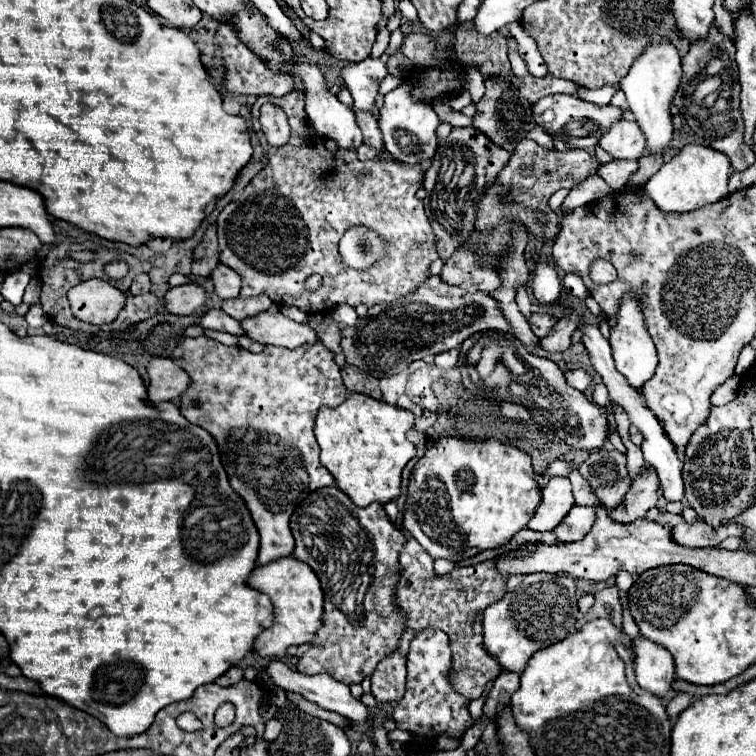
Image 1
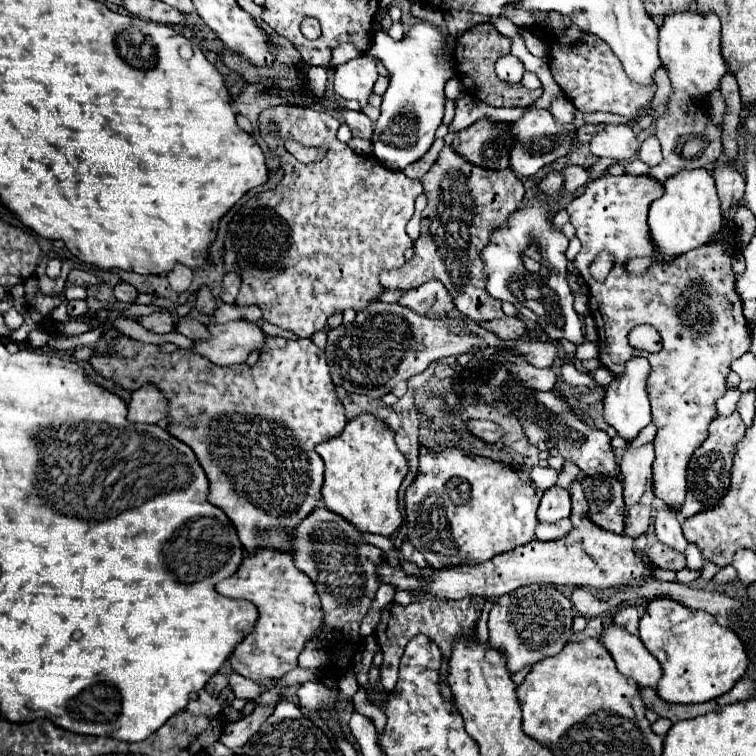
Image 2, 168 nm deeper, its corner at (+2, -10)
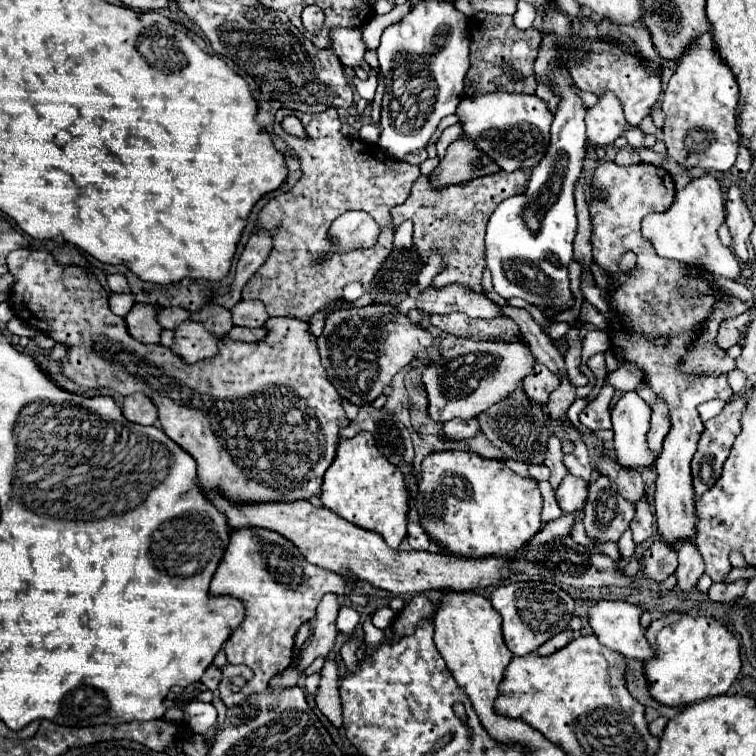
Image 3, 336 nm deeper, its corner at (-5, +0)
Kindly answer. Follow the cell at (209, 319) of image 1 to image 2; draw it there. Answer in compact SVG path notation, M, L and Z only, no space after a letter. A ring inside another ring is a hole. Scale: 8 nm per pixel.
M182 317L182 319L178 319L176 331L182 333L182 335L186 335L186 337L192 339L192 341L208 339L208 329L206 329L206 325L202 325L200 321L196 321L196 319L192 319L192 317Z

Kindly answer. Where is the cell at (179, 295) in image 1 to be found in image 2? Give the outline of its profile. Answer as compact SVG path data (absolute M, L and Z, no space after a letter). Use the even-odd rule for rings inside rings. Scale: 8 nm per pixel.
M154 311L146 317L140 317L138 323L142 327L146 327L148 331L152 331L152 333L170 333L170 331L174 331L174 321L172 321L172 315L168 311Z

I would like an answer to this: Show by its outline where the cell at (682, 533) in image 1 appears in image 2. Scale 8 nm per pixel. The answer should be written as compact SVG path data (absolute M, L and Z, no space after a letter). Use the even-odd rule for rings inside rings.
M652 543L652 547L648 549L648 563L652 563L652 567L658 569L670 569L670 571L680 571L686 567L686 557L670 551L668 545L664 543Z

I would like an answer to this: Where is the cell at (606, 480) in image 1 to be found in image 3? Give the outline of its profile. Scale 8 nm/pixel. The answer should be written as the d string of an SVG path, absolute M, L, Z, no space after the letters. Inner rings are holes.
M599 475L591 487L585 503L583 525L591 539L595 541L619 541L635 515L635 505L615 489L615 483Z

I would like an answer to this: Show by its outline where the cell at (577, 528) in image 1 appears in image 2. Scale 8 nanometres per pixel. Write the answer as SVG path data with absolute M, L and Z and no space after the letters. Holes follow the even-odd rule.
M562 519L560 523L538 523L536 525L536 539L554 541L554 539L560 539L566 533L570 533L570 529L572 529L570 519Z

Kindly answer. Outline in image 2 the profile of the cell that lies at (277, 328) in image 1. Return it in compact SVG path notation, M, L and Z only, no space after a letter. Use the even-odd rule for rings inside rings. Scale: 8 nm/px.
M208 323L208 331L210 339L196 341L192 349L216 365L244 363L252 349L260 349L264 345L264 333L256 323Z

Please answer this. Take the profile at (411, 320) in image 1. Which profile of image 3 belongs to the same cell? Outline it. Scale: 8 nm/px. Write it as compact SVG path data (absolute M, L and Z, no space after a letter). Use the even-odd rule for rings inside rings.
M377 303L331 313L317 341L321 363L339 395L361 405L375 401L387 389L395 373L407 367L419 351L429 349L433 335L419 323L411 323L397 307Z

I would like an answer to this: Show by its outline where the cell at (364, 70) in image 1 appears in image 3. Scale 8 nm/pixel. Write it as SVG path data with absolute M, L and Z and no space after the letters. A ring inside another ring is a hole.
M335 29L335 33L331 33L331 39L331 49L345 67L357 69L363 65L367 49L361 39L361 29Z

